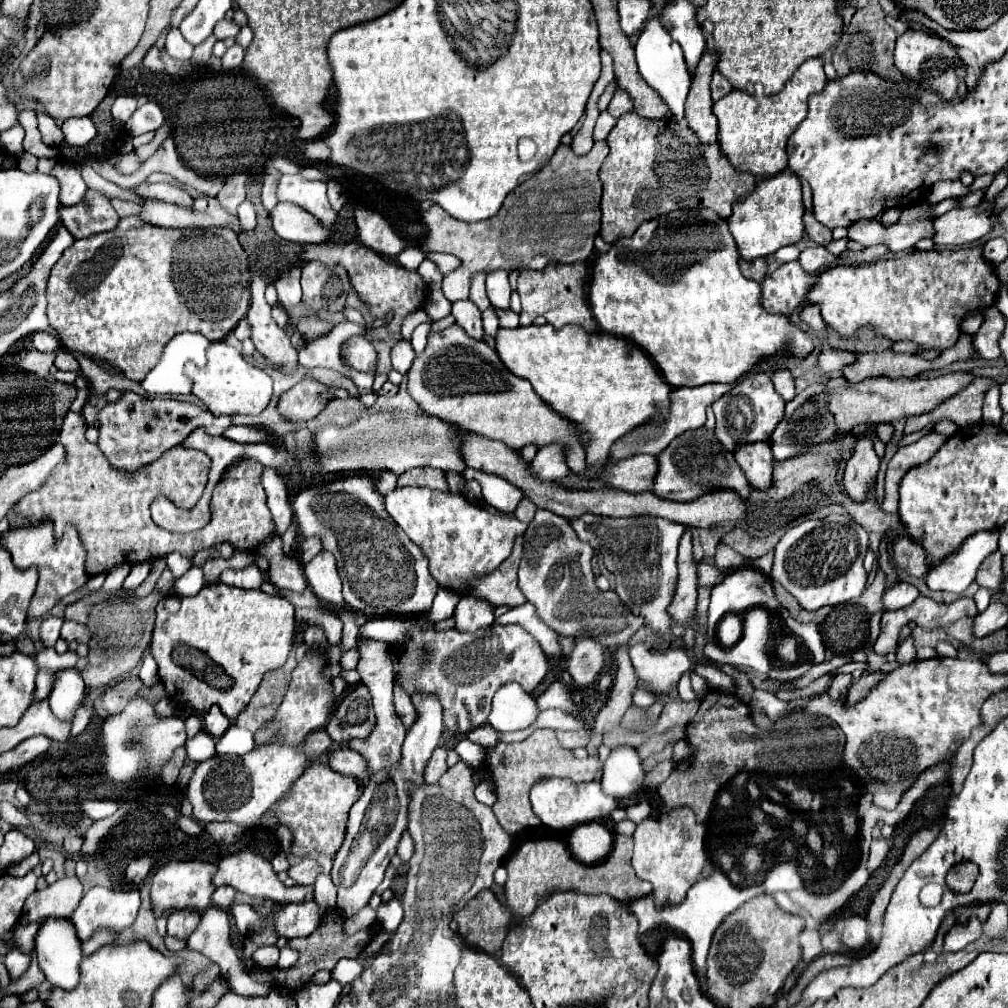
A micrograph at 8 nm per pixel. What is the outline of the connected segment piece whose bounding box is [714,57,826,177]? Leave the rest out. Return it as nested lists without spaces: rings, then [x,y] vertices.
[[[820,57],[808,59],[796,69],[792,79],[774,95],[748,95],[744,91],[732,91],[714,103],[714,115],[720,125],[720,149],[730,159],[738,173],[750,173],[754,177],[776,175],[786,169],[786,141],[796,125],[806,117],[808,95],[818,95],[826,85],[826,75]]]

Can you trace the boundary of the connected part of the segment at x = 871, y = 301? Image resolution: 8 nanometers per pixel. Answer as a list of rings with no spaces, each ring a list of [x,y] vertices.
[[[984,245],[960,251],[906,251],[870,265],[836,265],[818,277],[808,293],[808,299],[820,305],[824,323],[832,327],[842,339],[854,337],[854,333],[860,329],[870,327],[890,341],[912,341],[924,351],[944,351],[956,345],[962,321],[970,313],[980,313],[996,305],[1000,279],[994,265],[984,259],[982,251]]]

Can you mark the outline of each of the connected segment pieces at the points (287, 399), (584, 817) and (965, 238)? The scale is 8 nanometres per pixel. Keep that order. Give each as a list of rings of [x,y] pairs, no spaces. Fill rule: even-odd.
[[[306,377],[280,395],[276,409],[284,419],[292,423],[302,423],[314,419],[324,409],[328,397],[330,391],[320,381]]]
[[[544,779],[532,787],[530,803],[540,821],[556,831],[570,831],[582,823],[608,819],[616,811],[616,801],[600,791],[598,781],[574,783],[570,779]]]
[[[956,207],[932,221],[936,229],[932,241],[936,243],[936,247],[946,247],[946,245],[964,245],[982,239],[992,229],[992,217],[988,213],[990,209]]]

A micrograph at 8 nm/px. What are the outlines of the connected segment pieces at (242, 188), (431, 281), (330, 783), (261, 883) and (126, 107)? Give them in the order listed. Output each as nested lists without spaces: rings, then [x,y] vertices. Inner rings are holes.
[[[234,173],[224,181],[224,187],[216,196],[224,211],[236,215],[238,205],[246,199],[246,177],[246,173]]]
[[[424,259],[418,267],[418,273],[424,277],[424,281],[428,283],[430,289],[438,289],[440,283],[442,283],[442,275],[438,273],[438,269],[434,267],[434,263],[430,263],[428,259]]]
[[[318,763],[310,767],[296,783],[292,789],[292,795],[286,803],[282,803],[276,811],[278,825],[284,823],[292,829],[294,833],[294,843],[292,843],[292,853],[294,855],[308,855],[310,851],[318,851],[322,855],[334,857],[344,843],[344,833],[346,833],[346,823],[348,823],[348,813],[352,805],[360,797],[360,785],[354,777],[344,777],[336,773],[330,765]]]
[[[242,851],[242,853],[236,853],[236,855],[230,855],[230,857],[224,857],[220,863],[218,863],[218,873],[214,875],[214,885],[222,887],[222,885],[230,885],[234,887],[236,891],[244,893],[244,895],[250,895],[250,897],[262,897],[262,899],[272,899],[274,903],[280,903],[280,905],[286,905],[286,903],[302,903],[306,899],[312,899],[312,887],[302,887],[302,885],[294,885],[294,887],[286,887],[274,873],[272,865],[252,853],[252,851]]]
[[[122,95],[122,97],[118,97],[118,99],[114,101],[114,105],[112,105],[112,119],[120,121],[122,125],[126,125],[128,119],[130,119],[130,115],[134,113],[134,109],[136,109],[136,97]]]

